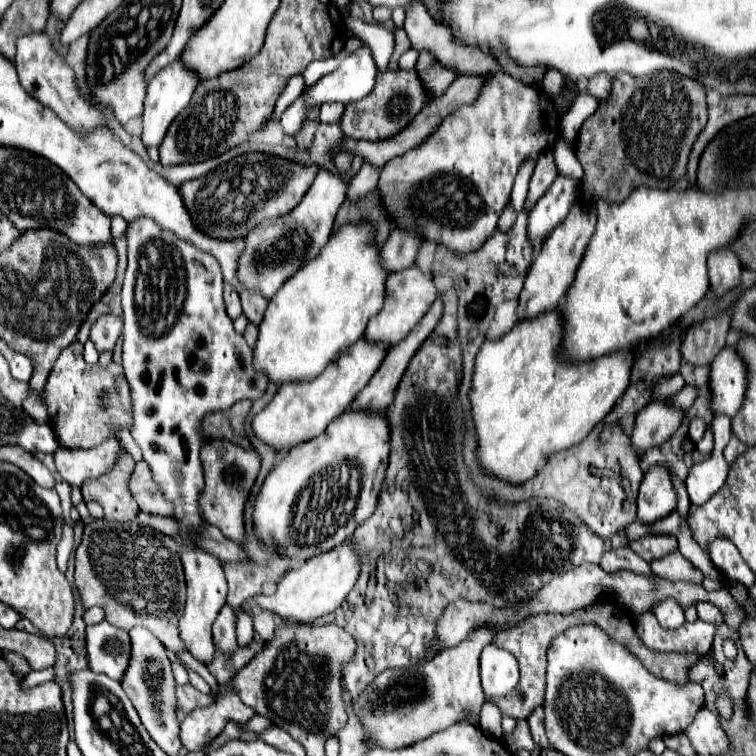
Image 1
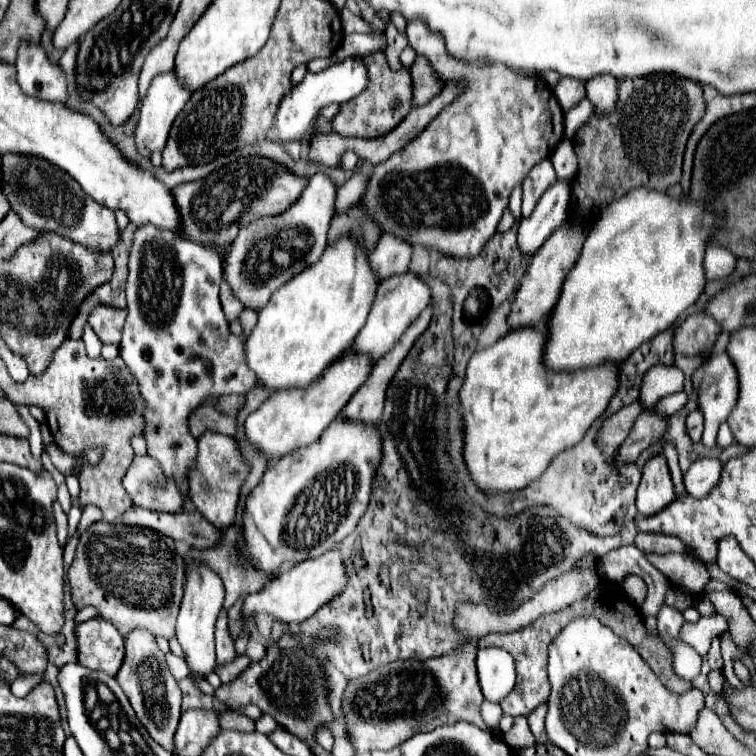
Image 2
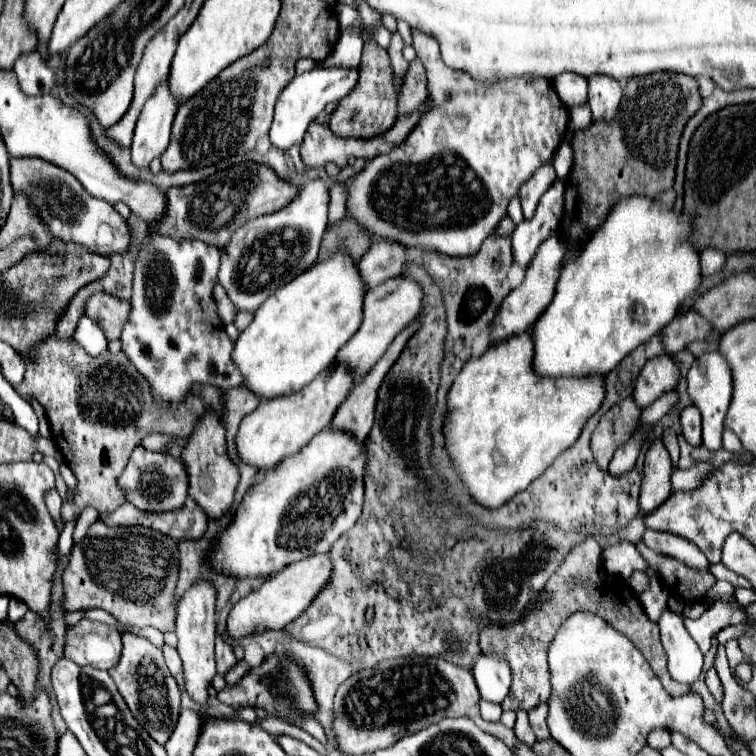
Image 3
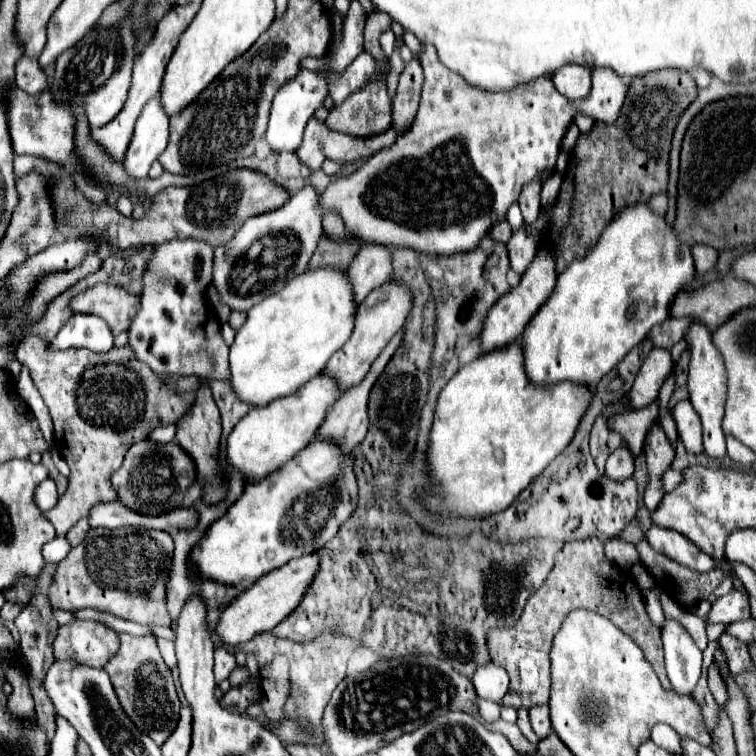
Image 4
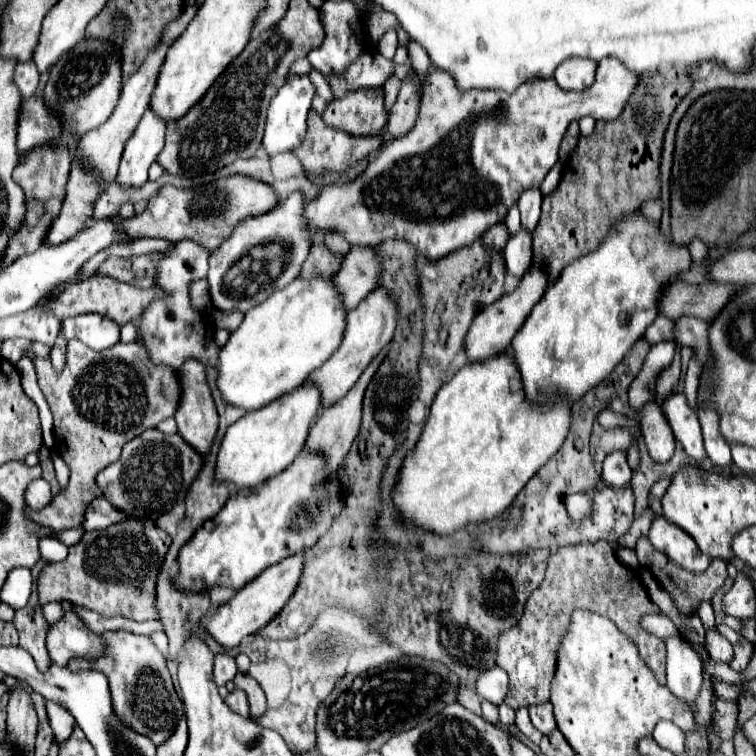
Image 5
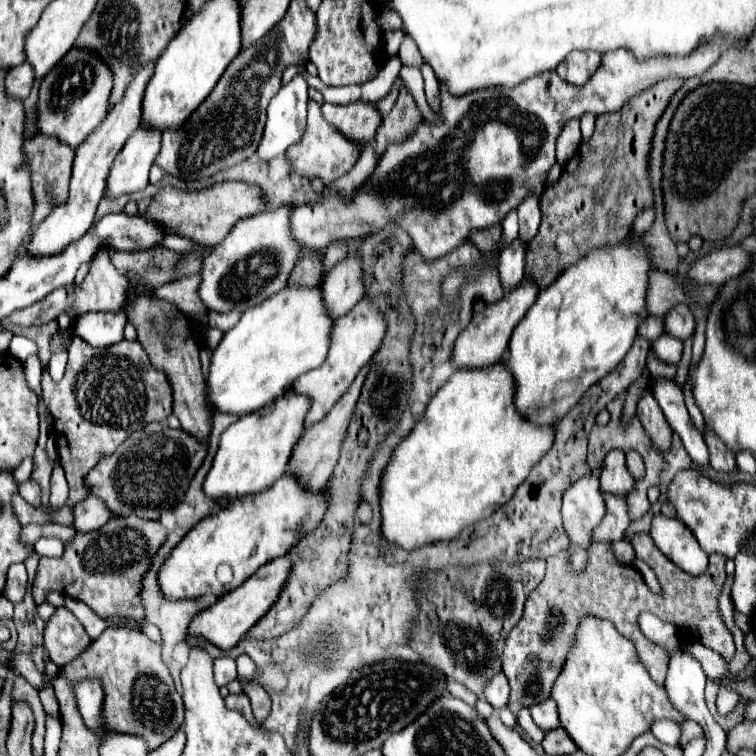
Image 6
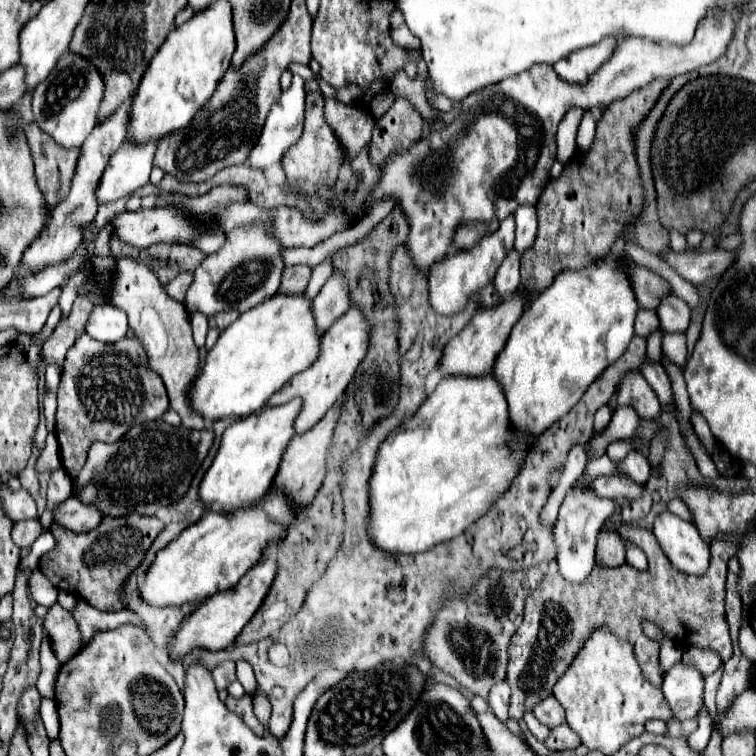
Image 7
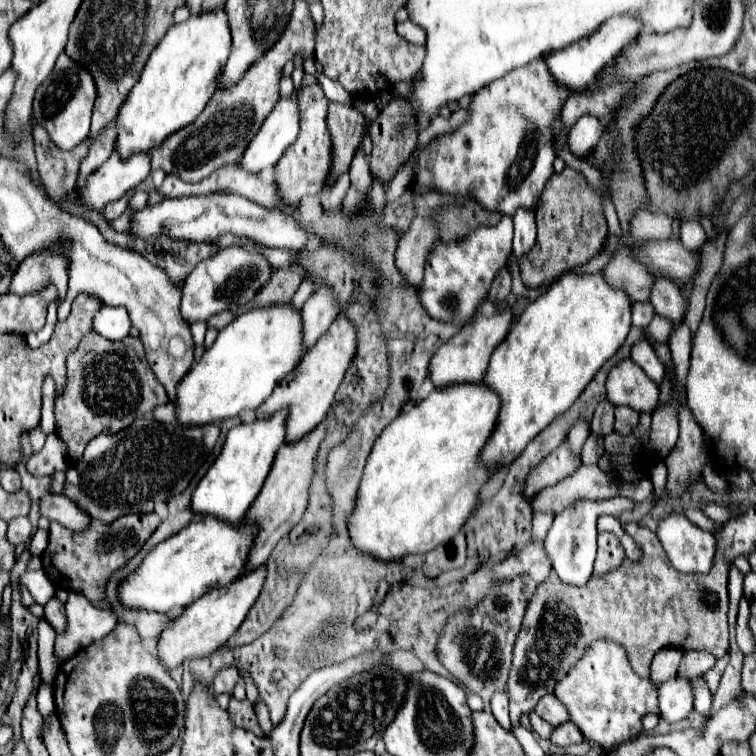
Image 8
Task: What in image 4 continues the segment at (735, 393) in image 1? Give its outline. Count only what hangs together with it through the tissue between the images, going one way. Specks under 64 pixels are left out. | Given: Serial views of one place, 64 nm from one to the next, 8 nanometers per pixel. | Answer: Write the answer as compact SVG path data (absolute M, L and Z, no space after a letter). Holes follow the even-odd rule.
M694 324L688 332L690 342L690 372L688 372L688 392L690 392L690 402L694 410L702 418L702 428L704 428L704 452L714 458L726 456L726 442L724 442L724 432L722 432L722 416L724 416L724 398L726 398L726 368L722 362L720 352L714 348L710 334L706 326Z

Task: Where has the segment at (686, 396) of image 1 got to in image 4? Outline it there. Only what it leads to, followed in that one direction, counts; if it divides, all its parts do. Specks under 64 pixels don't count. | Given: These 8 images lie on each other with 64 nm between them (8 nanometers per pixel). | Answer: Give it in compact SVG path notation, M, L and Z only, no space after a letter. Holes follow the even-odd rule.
M652 402L642 410L632 410L632 412L609 418L608 427L620 433L625 438L630 451L634 452L634 456L638 456L644 444L646 428L658 420L658 414L660 414L660 406L658 402Z

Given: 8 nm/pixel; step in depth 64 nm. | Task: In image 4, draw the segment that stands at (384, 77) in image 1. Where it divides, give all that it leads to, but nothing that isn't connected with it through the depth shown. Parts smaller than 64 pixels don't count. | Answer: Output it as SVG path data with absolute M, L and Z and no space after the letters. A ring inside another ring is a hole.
M374 11L374 13L366 17L364 27L364 50L368 54L372 54L372 58L378 62L378 64L384 64L388 62L386 54L382 52L380 48L380 35L390 28L392 19L388 14L380 11ZM386 78L372 80L354 94L350 94L340 106L334 106L328 114L326 126L330 130L350 134L350 136L376 136L380 132L386 132L392 126L392 98L386 90Z

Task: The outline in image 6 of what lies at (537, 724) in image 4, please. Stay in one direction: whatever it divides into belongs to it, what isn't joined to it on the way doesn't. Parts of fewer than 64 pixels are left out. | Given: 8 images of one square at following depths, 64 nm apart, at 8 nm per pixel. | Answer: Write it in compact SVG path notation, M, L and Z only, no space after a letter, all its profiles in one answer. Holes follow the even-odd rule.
M552 698L540 702L540 704L534 704L530 708L532 712L532 720L544 730L544 732L550 732L550 730L556 730L560 726L560 718L558 718L558 708L556 708L556 702L552 702Z

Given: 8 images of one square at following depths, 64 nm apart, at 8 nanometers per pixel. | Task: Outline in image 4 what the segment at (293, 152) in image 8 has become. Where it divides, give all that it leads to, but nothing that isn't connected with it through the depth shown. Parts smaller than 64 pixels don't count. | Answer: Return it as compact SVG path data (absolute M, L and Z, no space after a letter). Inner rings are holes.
M310 120L308 126L306 126L306 132L304 132L304 142L302 146L296 150L296 156L310 168L310 170L320 170L322 168L322 162L324 160L338 160L342 164L350 164L354 160L360 160L360 158L370 158L372 154L384 150L384 148L390 148L396 138L400 136L400 132L396 132L396 128L388 128L386 132L378 134L378 136L370 136L370 138L356 138L356 136L348 136L348 134L340 134L340 132L332 132L324 122L320 120Z

